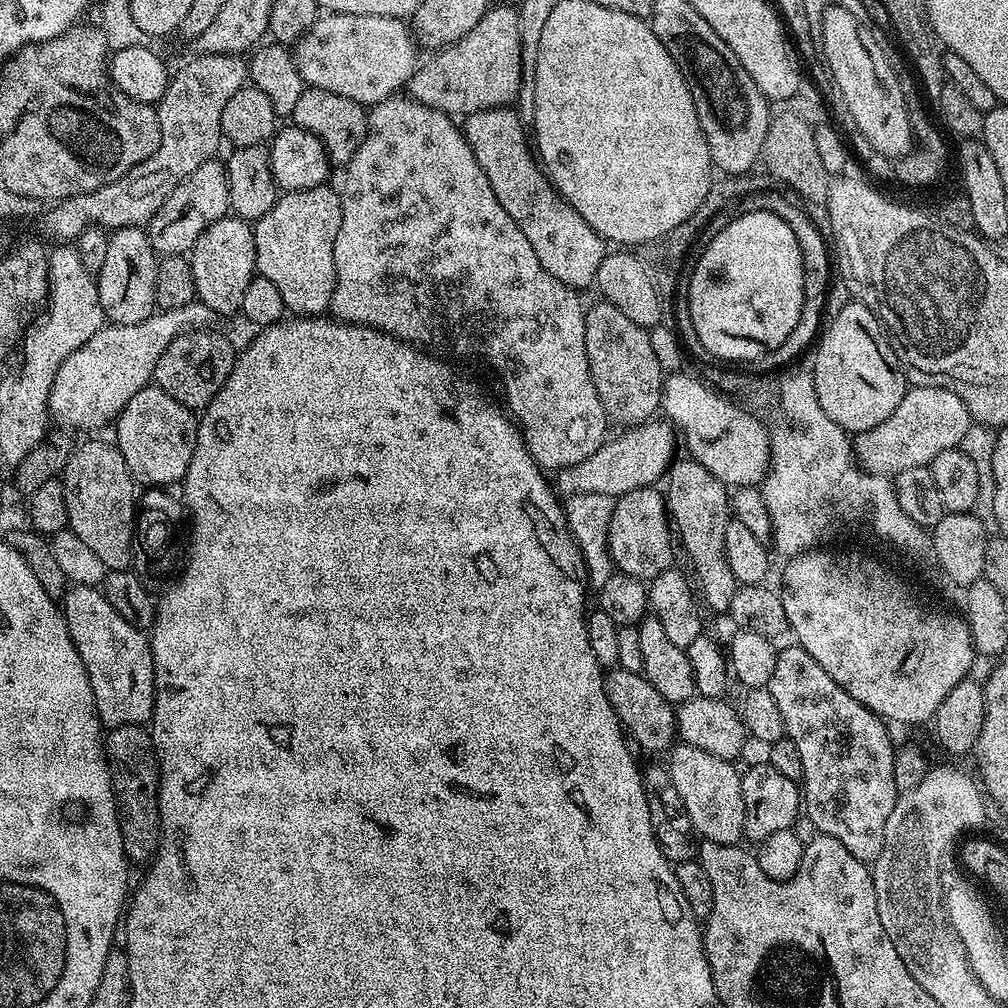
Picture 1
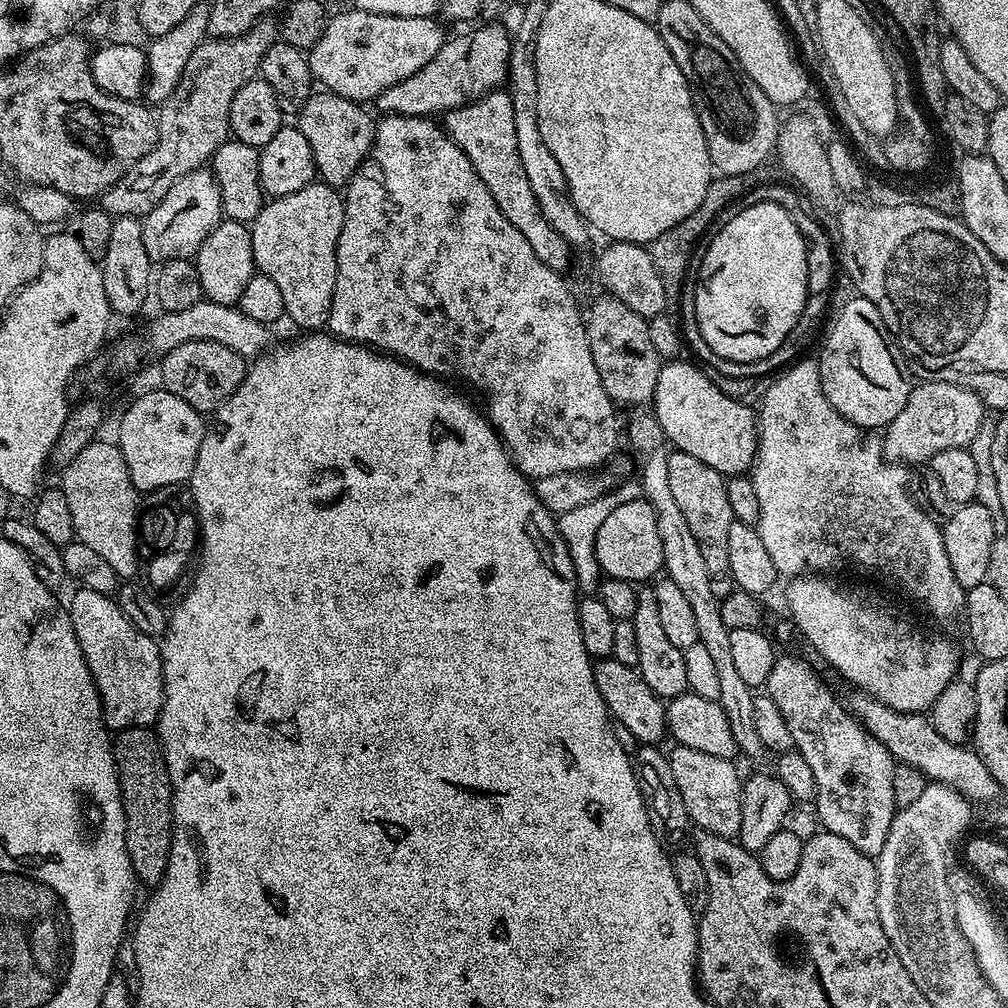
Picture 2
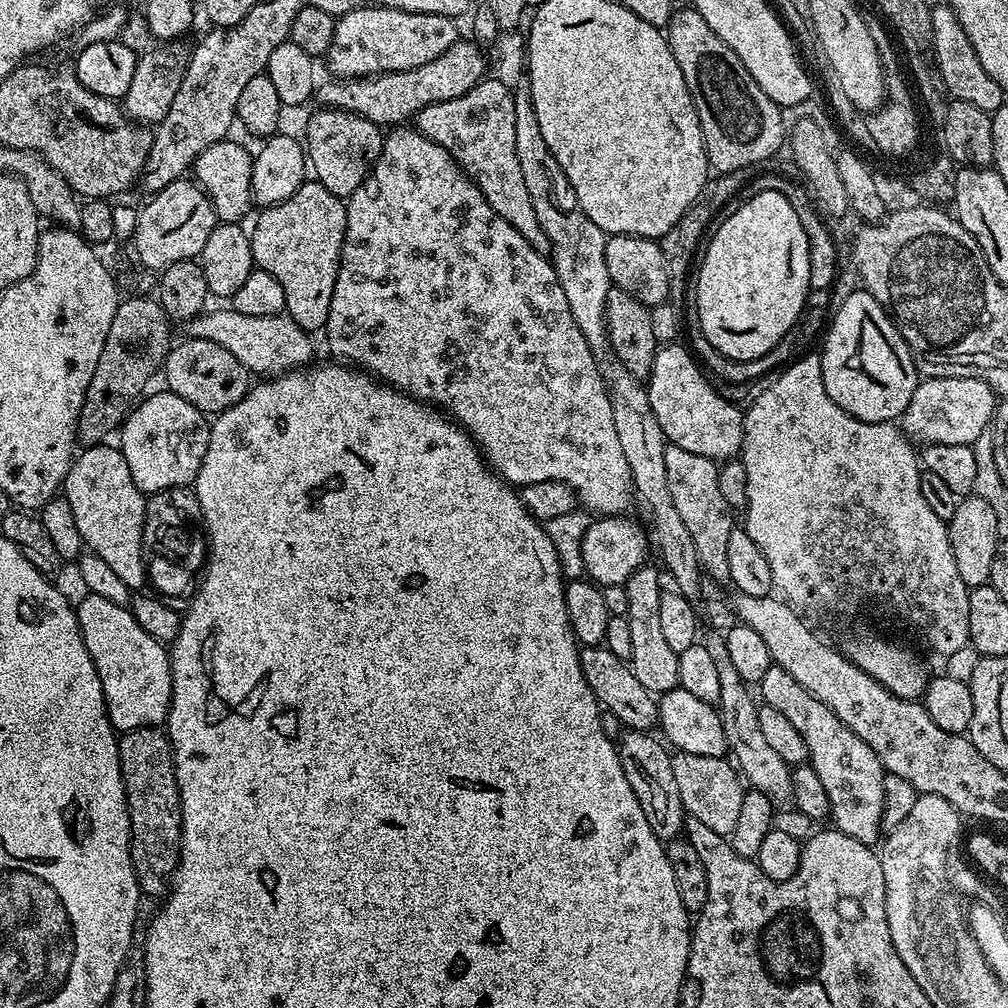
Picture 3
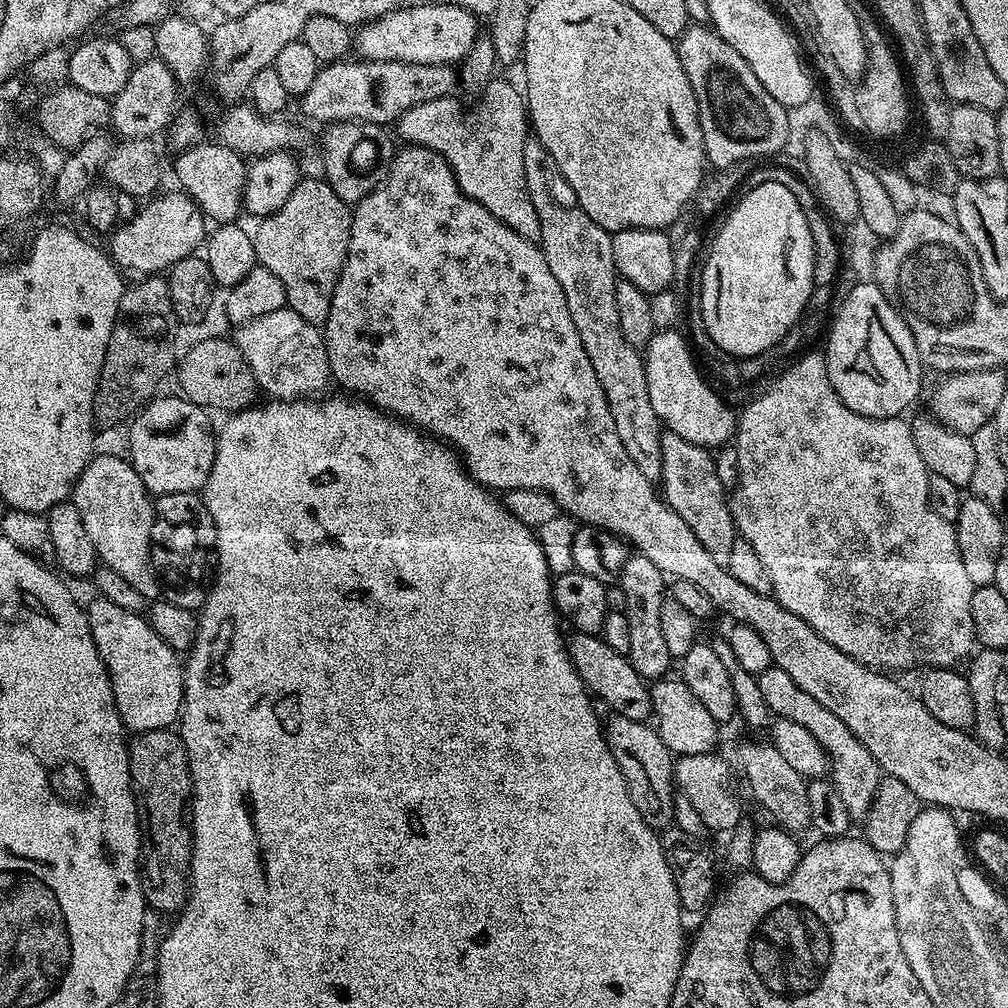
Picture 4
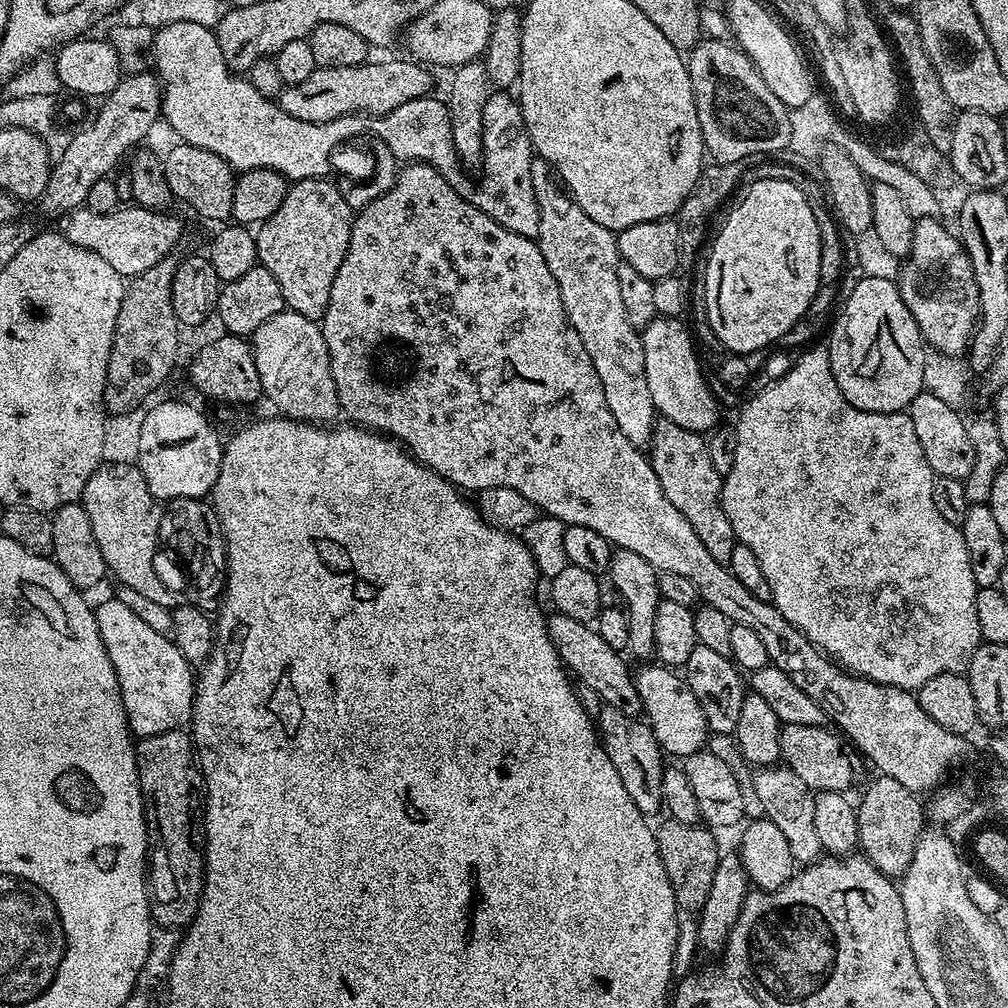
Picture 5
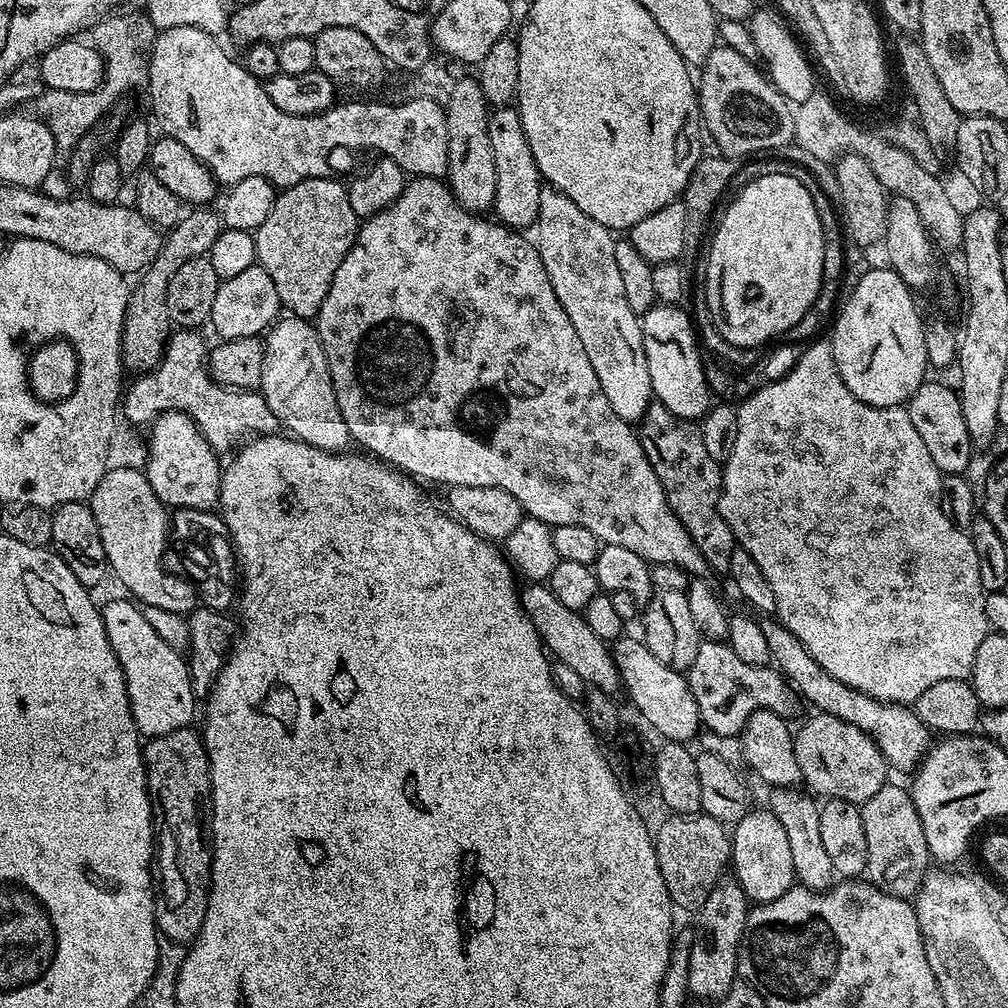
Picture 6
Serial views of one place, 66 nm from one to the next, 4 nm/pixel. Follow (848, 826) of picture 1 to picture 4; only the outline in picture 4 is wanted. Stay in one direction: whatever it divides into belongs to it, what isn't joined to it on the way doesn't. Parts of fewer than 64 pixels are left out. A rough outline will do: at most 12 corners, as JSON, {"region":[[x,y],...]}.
{"region":[[775,666],[758,683],[773,717],[810,730],[854,818],[882,779],[874,754]]}

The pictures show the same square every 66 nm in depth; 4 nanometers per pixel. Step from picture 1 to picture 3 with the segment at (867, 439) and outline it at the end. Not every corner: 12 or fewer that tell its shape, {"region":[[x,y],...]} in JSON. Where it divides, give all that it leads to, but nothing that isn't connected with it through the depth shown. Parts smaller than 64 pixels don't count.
{"region":[[921,379],[900,428],[972,445],[998,403],[980,379]]}

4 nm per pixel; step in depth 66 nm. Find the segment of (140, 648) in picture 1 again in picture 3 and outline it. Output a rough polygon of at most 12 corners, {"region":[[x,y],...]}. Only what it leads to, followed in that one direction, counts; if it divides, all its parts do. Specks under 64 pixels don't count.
{"region":[[131,607],[75,610],[112,727],[163,725],[169,649]]}

